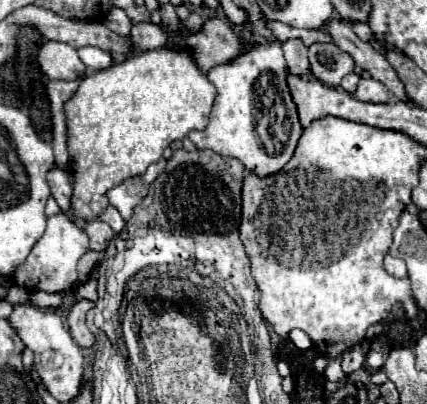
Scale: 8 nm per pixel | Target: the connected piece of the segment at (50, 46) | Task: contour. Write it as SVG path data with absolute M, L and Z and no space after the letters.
M46 41L40 47L38 63L50 79L74 81L86 73L86 67L80 61L78 51L72 45L60 41Z

